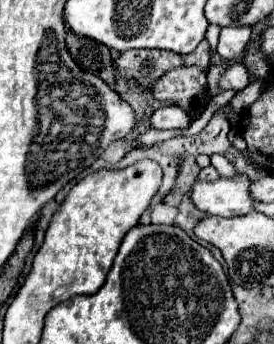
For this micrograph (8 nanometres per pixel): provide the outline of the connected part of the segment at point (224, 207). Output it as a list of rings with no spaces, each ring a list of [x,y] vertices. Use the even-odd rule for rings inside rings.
[[[244,173],[234,177],[220,177],[216,181],[196,181],[190,193],[194,205],[220,217],[238,217],[254,211],[256,199],[250,191],[250,179]]]

